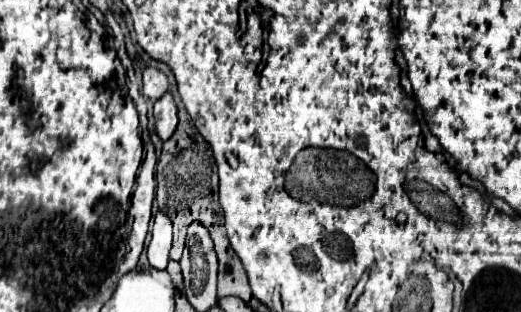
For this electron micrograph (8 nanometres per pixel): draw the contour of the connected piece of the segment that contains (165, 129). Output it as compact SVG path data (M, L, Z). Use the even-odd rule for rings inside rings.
M166 93L162 99L158 99L154 103L154 127L156 127L156 133L162 141L168 141L178 125L178 117L176 117L176 105L172 101L172 95Z

